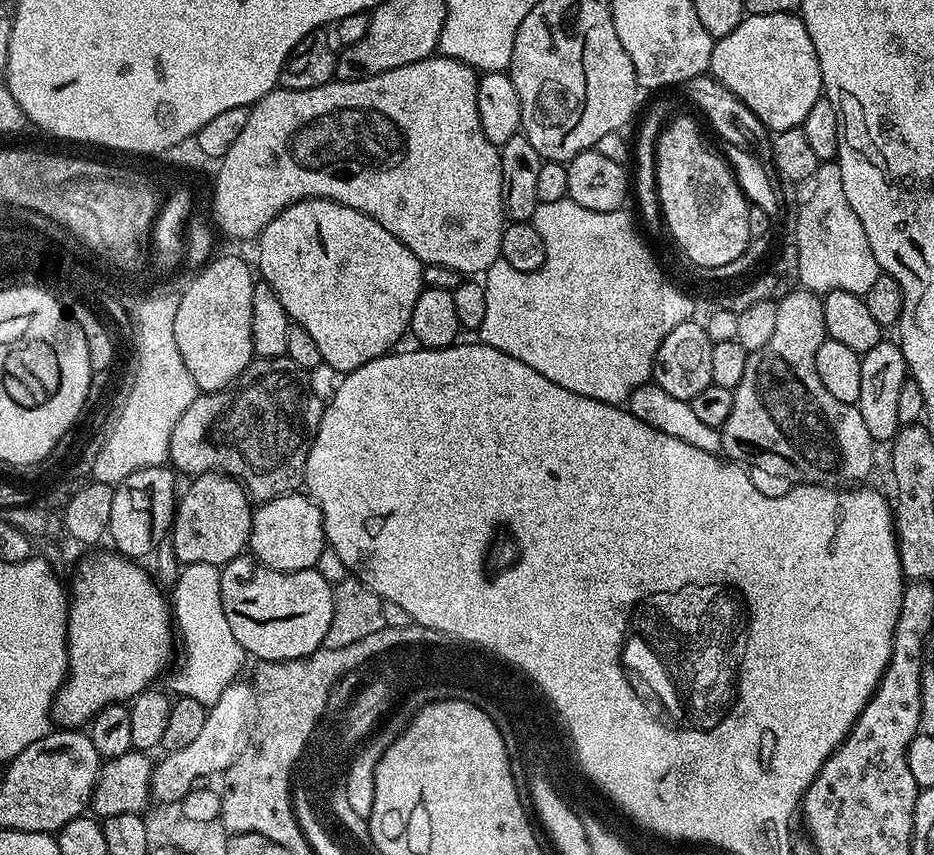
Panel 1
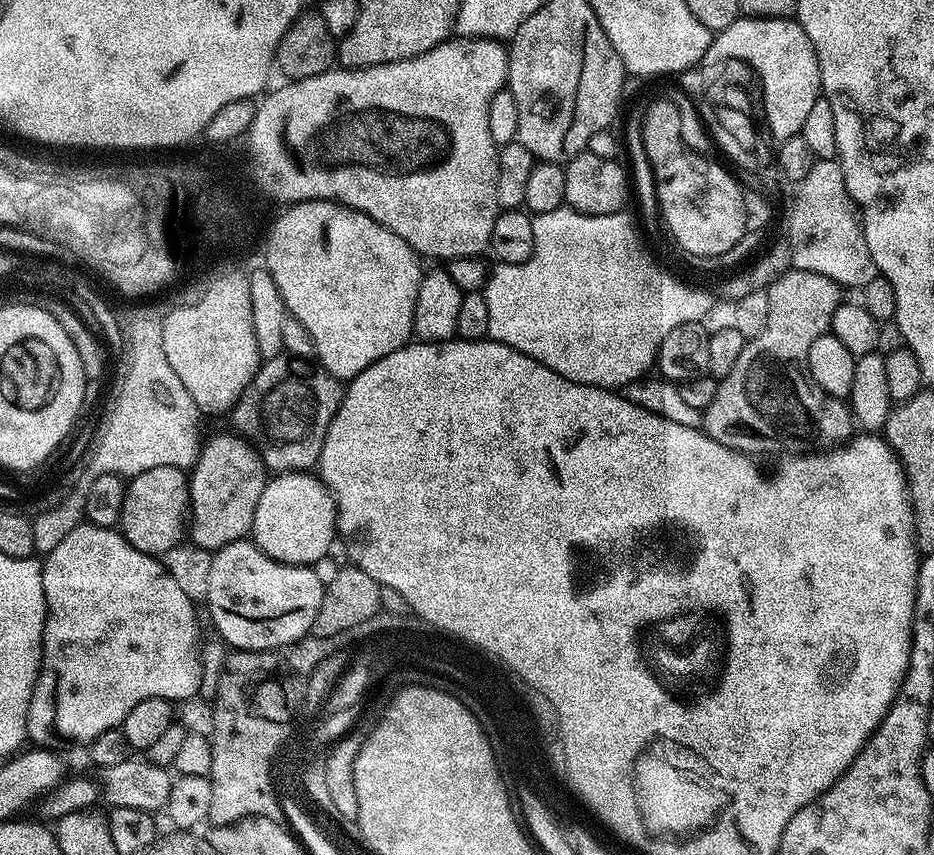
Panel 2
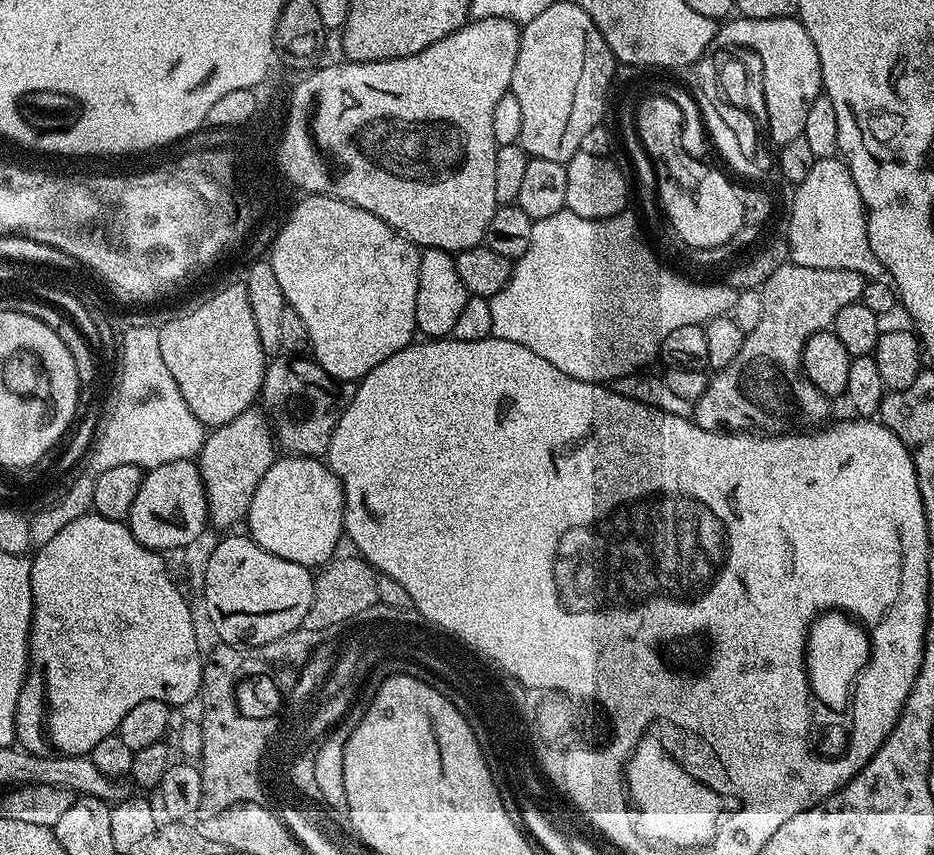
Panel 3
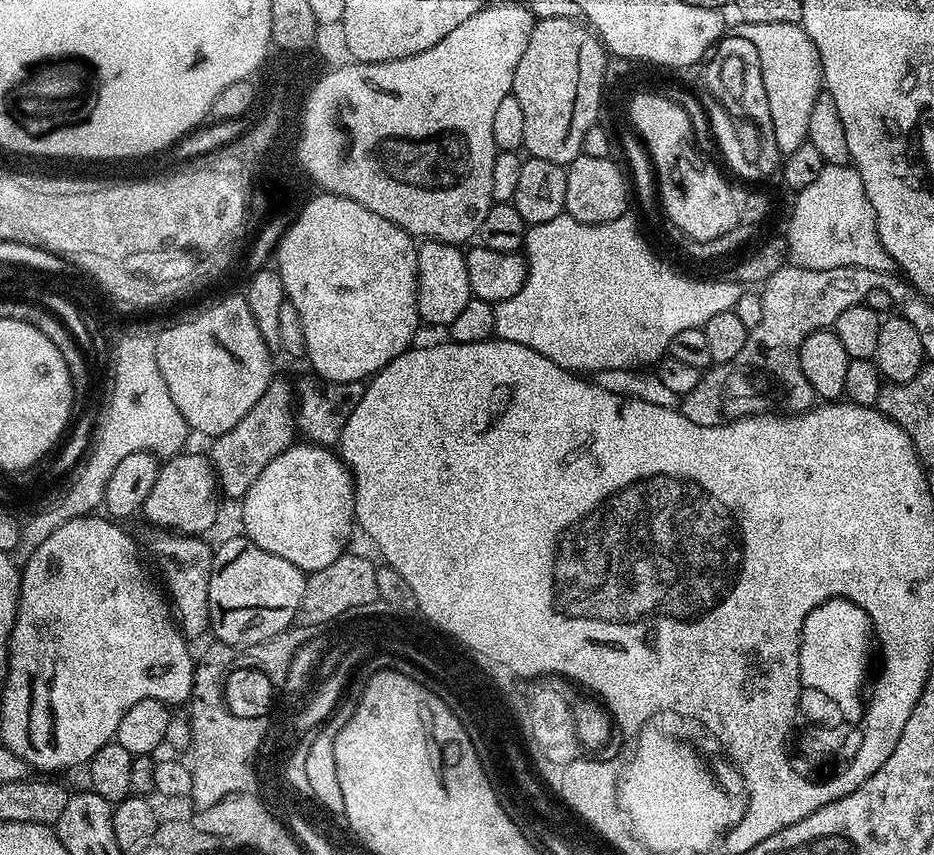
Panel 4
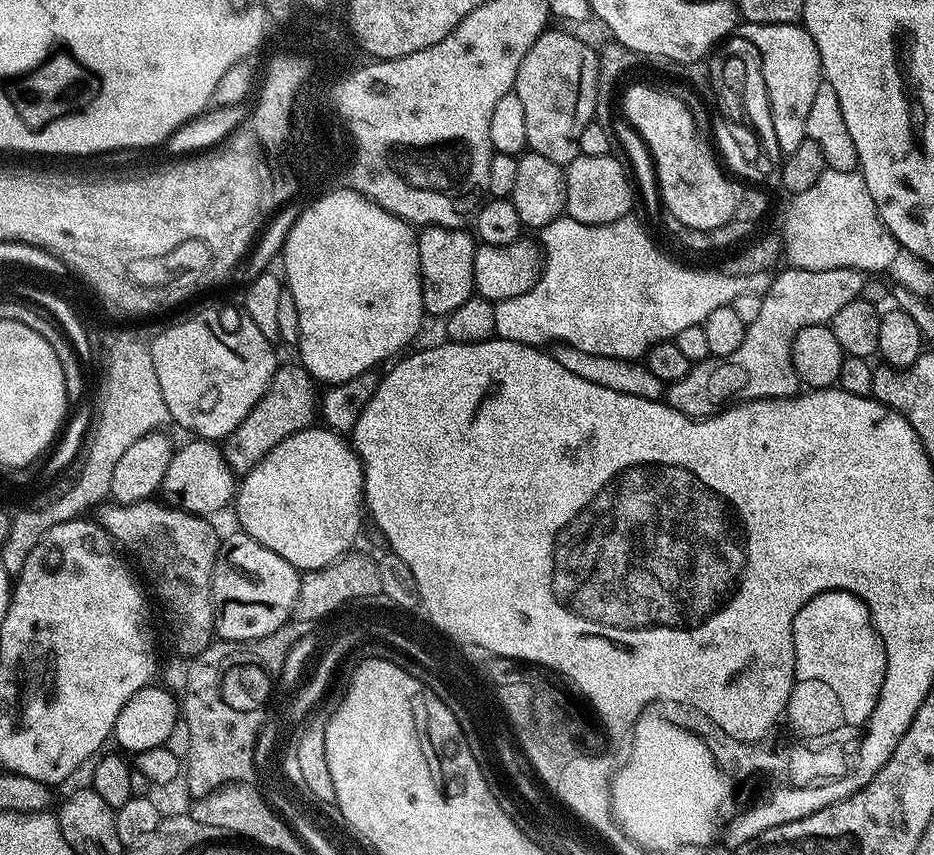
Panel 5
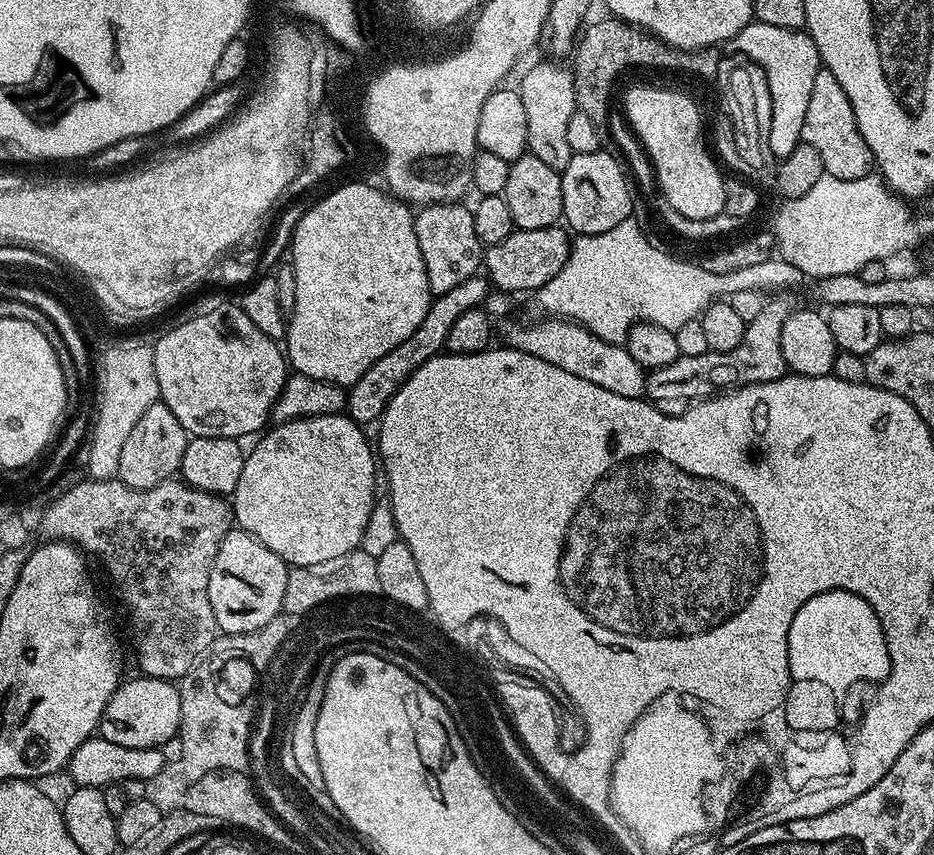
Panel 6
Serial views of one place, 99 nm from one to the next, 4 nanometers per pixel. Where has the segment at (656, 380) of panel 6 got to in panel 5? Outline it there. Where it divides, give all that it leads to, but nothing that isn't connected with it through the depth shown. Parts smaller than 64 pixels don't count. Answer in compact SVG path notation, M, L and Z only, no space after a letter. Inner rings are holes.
M788 266L785 269L785 272L775 273L770 290L761 297L762 310L759 311L758 318L747 325L746 338L742 338L742 346L738 346L734 354L701 360L700 363L692 365L686 378L667 385L666 402L671 408L678 410L683 416L707 418L715 416L725 408L731 408L733 404L743 404L745 400L777 400L783 396L797 395L801 391L802 385L792 361L792 343L798 330L831 322L834 314L842 310L842 306L859 297L862 274L853 268L806 270Z

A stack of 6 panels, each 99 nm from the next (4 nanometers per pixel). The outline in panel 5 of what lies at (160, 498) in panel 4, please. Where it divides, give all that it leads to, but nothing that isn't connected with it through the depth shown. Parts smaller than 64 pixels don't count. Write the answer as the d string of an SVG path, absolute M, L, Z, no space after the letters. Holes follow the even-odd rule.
M199 438L189 439L189 444L184 444L175 449L170 458L170 466L166 466L166 478L162 485L162 492L175 507L183 508L186 512L192 512L195 516L205 518L215 517L215 512L220 512L224 507L233 503L238 491L238 476L232 471L228 459L224 457L223 447L219 443Z

